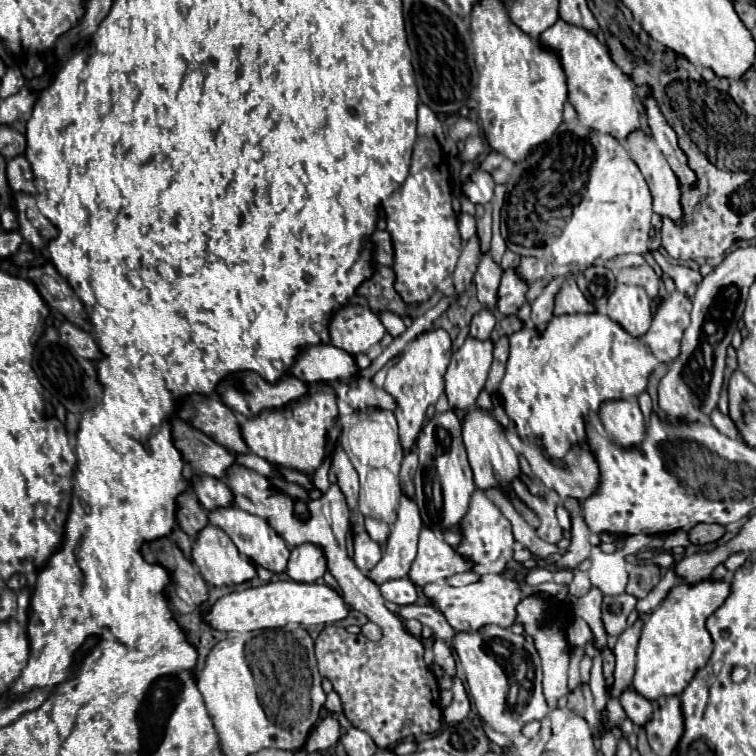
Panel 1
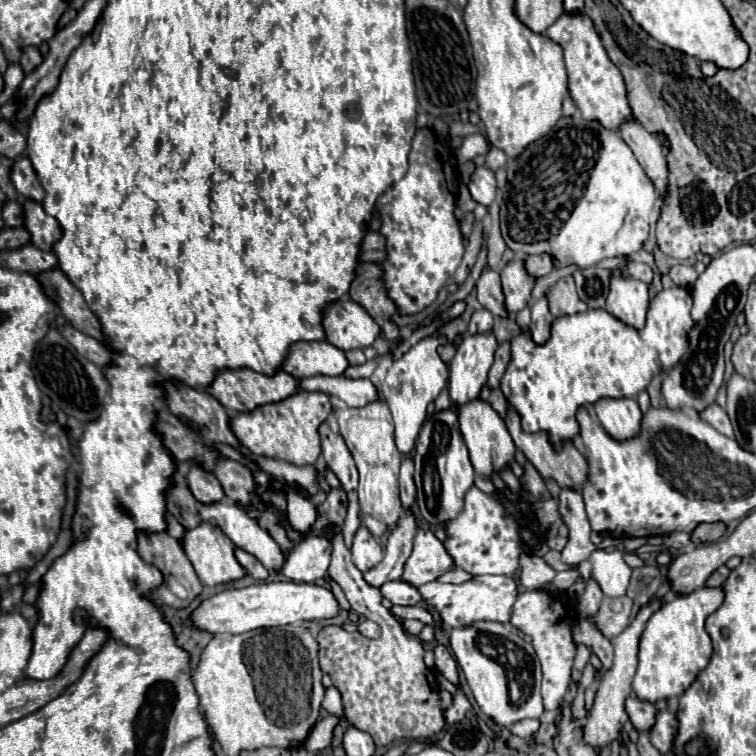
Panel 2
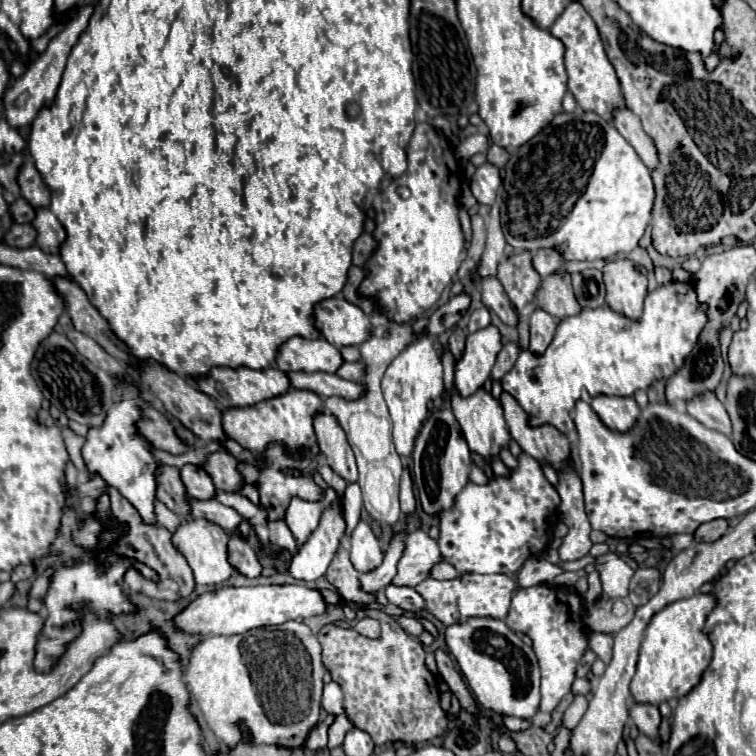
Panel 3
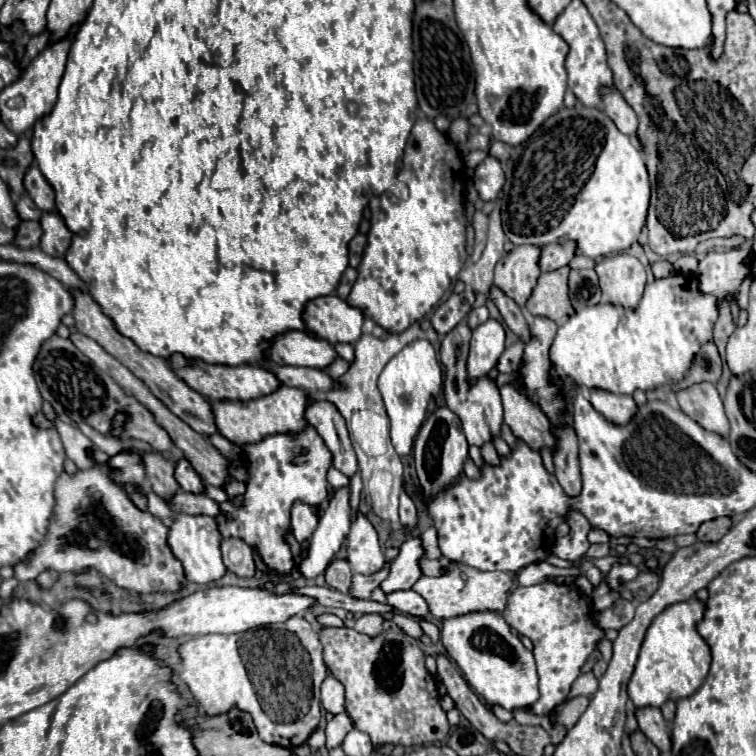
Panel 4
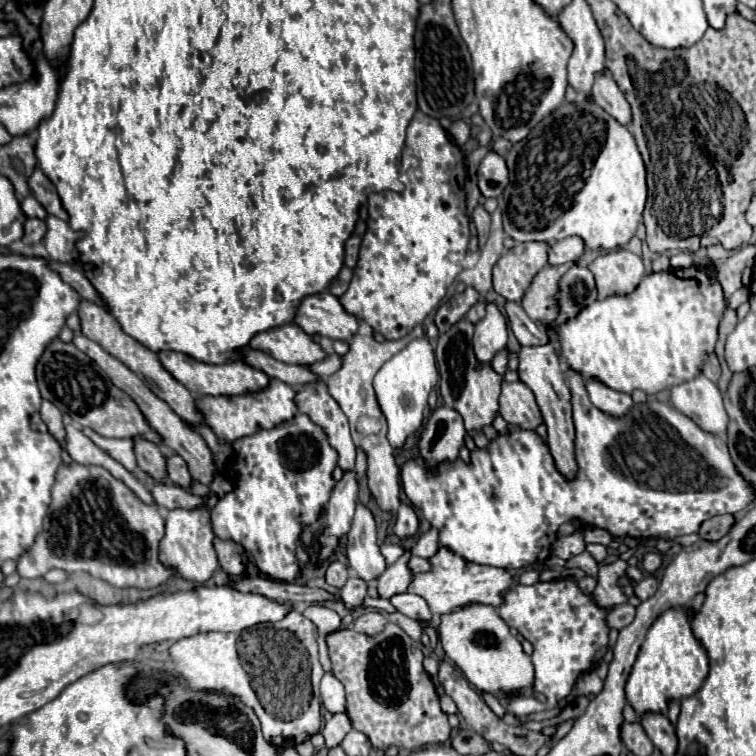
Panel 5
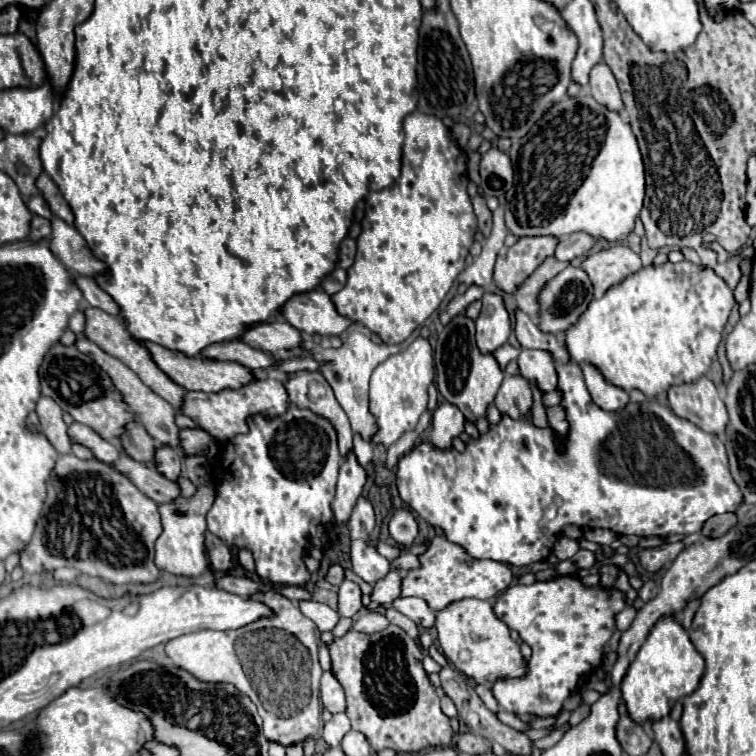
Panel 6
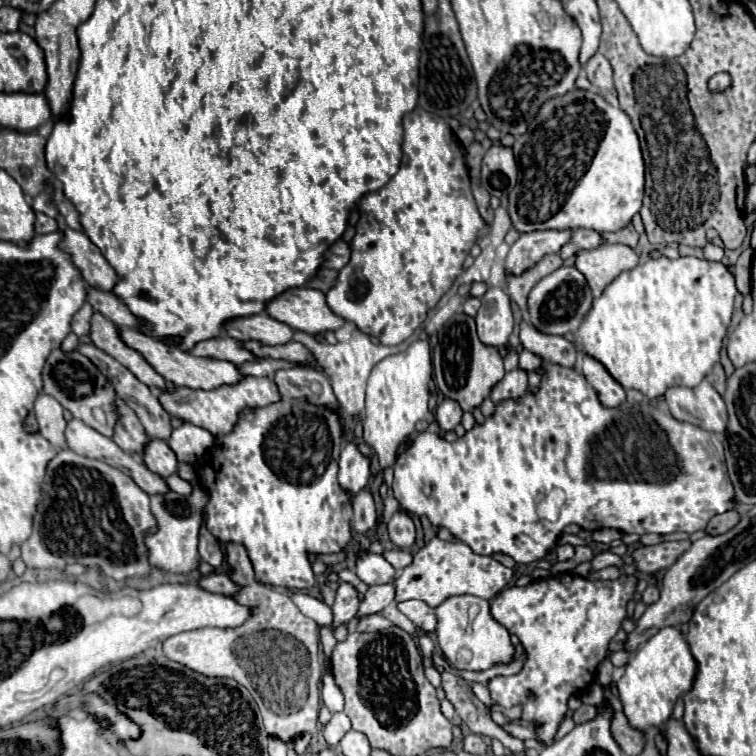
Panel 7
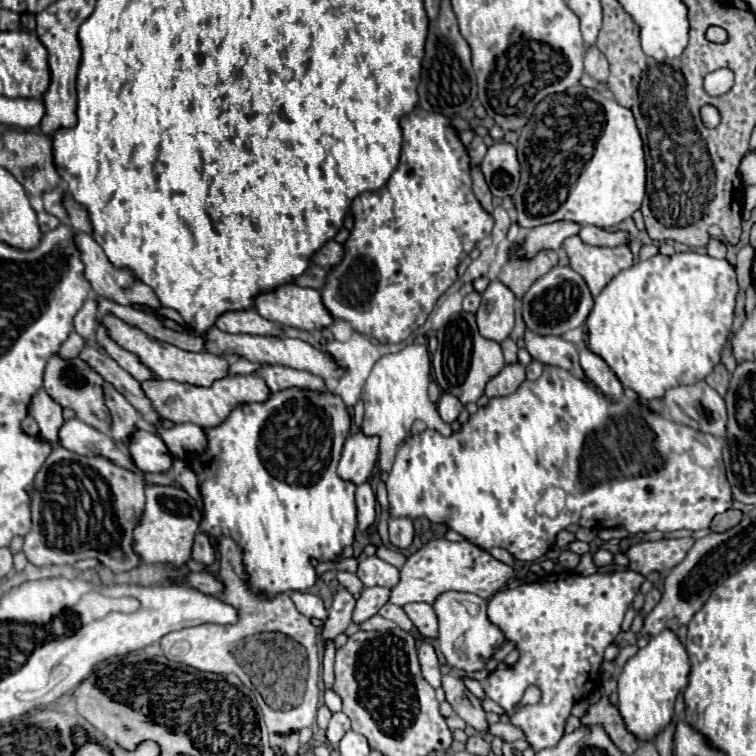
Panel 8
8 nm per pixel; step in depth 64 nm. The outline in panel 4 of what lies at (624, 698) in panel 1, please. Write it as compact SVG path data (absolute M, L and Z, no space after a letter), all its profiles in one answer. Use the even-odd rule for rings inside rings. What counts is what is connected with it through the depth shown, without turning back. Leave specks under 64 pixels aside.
M640 708L636 710L640 730L660 748L660 752L668 754L672 750L672 740L668 732L668 724L658 708Z

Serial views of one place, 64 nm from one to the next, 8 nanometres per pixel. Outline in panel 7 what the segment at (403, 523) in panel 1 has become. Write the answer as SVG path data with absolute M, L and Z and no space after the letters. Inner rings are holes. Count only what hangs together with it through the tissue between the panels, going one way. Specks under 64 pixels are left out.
M342 582L338 592L336 592L336 600L332 606L332 614L334 614L334 622L332 622L332 630L340 624L348 624L356 612L358 612L360 600L358 600L358 592L354 590L352 584Z

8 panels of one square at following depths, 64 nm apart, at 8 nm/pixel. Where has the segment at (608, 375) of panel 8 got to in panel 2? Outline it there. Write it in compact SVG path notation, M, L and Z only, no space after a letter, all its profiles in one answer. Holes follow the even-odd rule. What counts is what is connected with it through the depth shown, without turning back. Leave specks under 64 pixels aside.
M604 398L594 404L594 412L604 430L616 440L632 438L640 430L642 412L636 398Z

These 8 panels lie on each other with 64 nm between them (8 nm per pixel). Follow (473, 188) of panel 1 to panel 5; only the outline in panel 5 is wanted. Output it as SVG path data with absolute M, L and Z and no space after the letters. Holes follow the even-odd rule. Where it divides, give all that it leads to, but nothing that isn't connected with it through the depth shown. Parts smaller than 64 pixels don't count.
M488 152L478 168L478 186L486 198L496 198L508 186L508 168L500 154Z

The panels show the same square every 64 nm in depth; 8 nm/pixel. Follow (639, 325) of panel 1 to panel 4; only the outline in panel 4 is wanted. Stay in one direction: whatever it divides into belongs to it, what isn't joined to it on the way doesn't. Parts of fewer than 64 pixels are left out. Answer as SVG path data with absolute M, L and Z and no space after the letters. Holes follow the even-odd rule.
M622 252L606 256L594 266L600 278L602 302L634 308L646 286L646 270L638 258Z

